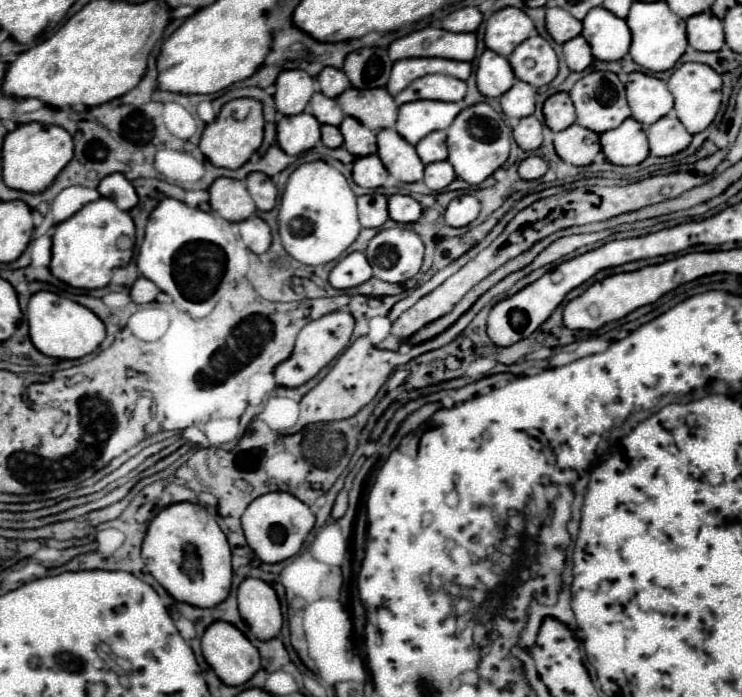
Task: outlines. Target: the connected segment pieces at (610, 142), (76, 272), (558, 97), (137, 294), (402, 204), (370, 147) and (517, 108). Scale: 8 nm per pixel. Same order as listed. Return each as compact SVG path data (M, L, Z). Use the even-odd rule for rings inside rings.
M627 118L615 130L603 132L601 150L611 164L619 164L619 166L635 166L649 156L645 130L633 118Z
M99 198L95 202L85 204L69 220L57 224L51 240L53 256L49 268L53 276L57 276L72 288L90 291L93 288L105 288L111 280L113 270L129 264L133 256L135 224L129 212L119 210L109 198ZM123 238L131 240L131 248L119 246Z
M565 92L549 96L543 104L543 114L545 114L545 124L553 132L565 130L567 126L571 126L575 122L575 106L573 106L569 94L565 94Z
M139 278L135 284L133 284L133 288L131 288L131 300L133 302L137 302L137 304L149 304L149 302L153 302L155 298L157 298L157 294L159 294L161 290L151 282L151 280L147 280L147 278Z
M395 194L389 196L389 216L391 220L399 222L399 224L413 224L421 218L421 204L417 200L413 200L411 196L403 196L403 194Z
M347 116L341 124L339 130L343 134L343 146L357 158L361 156L369 156L377 152L377 142L375 142L375 134L371 130L367 130L361 122L357 122L355 118Z
M515 82L501 96L501 108L509 118L525 118L535 112L535 88L527 82Z

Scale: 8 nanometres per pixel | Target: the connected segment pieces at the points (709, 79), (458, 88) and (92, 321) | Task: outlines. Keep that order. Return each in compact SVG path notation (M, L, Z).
M685 62L671 74L667 84L669 84L669 92L675 98L673 112L681 120L681 124L687 128L687 132L697 134L697 132L705 130L713 122L713 118L721 106L723 84L721 75L707 64Z
M429 74L427 78L415 80L407 90L395 96L395 102L407 104L415 100L443 100L443 102L459 102L465 98L467 84L459 78L451 78L447 74Z
M37 292L29 300L29 336L35 348L51 358L65 358L65 360L77 360L91 352L95 352L101 342L105 340L105 324L101 318L91 312L89 308L61 298L53 292Z

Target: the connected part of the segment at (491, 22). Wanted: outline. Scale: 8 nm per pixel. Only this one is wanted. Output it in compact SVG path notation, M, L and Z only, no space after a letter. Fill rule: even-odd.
M503 8L489 16L485 28L485 46L501 56L509 56L517 44L533 32L531 18L519 8Z

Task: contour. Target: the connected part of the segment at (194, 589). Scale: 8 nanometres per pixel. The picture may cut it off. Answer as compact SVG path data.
M191 502L171 504L149 524L143 562L153 578L177 600L197 608L221 604L231 590L231 548L207 508Z

